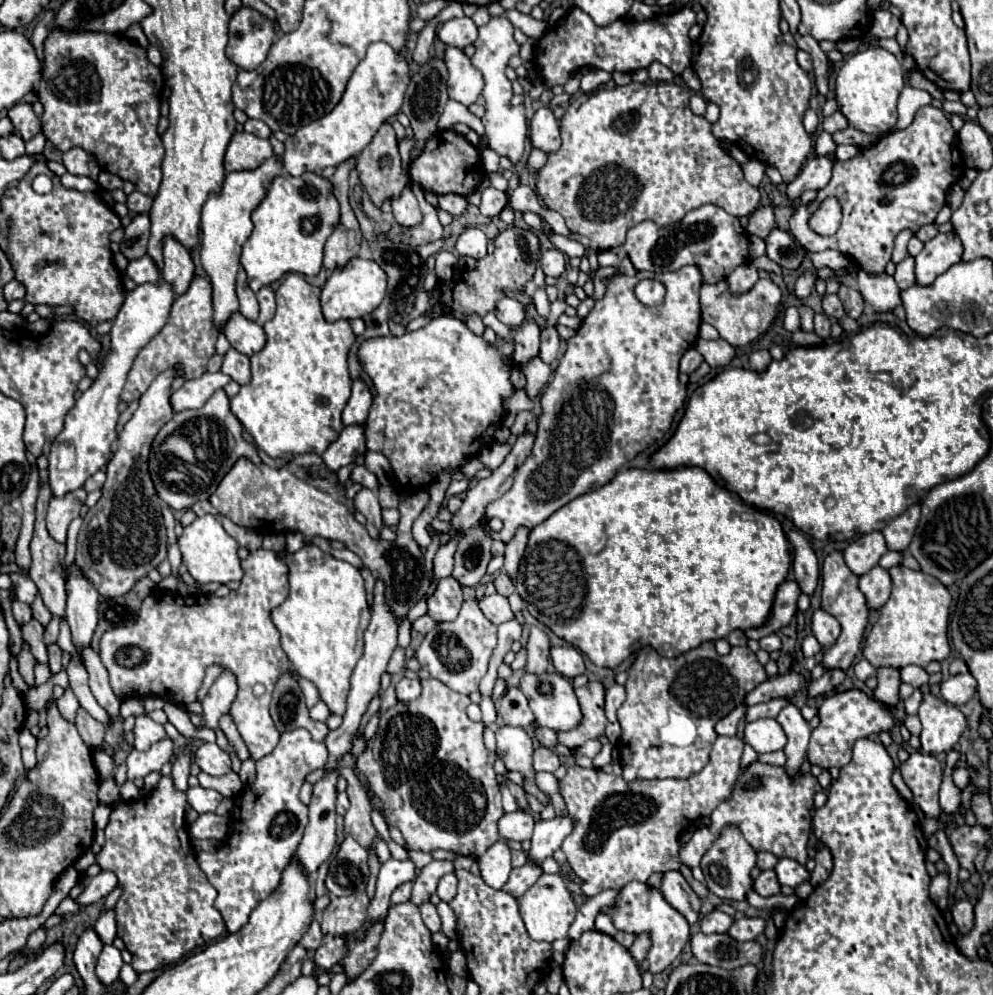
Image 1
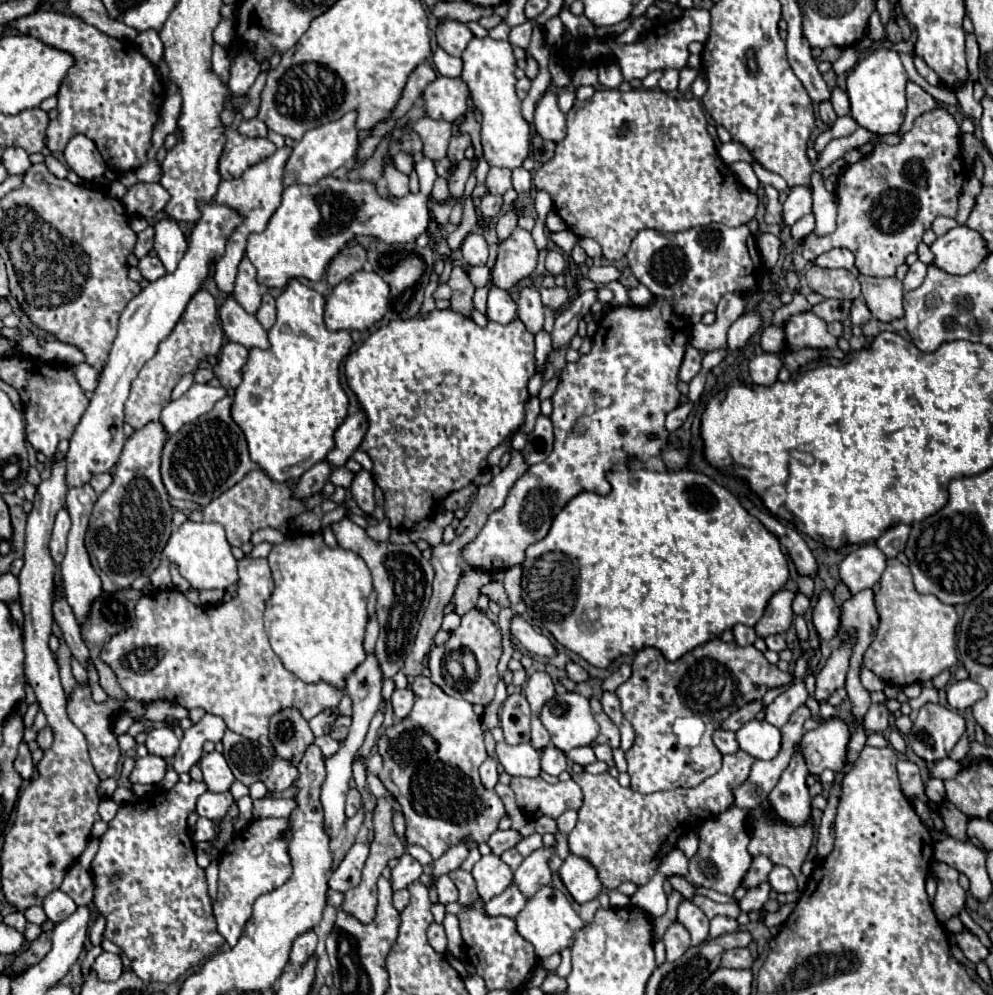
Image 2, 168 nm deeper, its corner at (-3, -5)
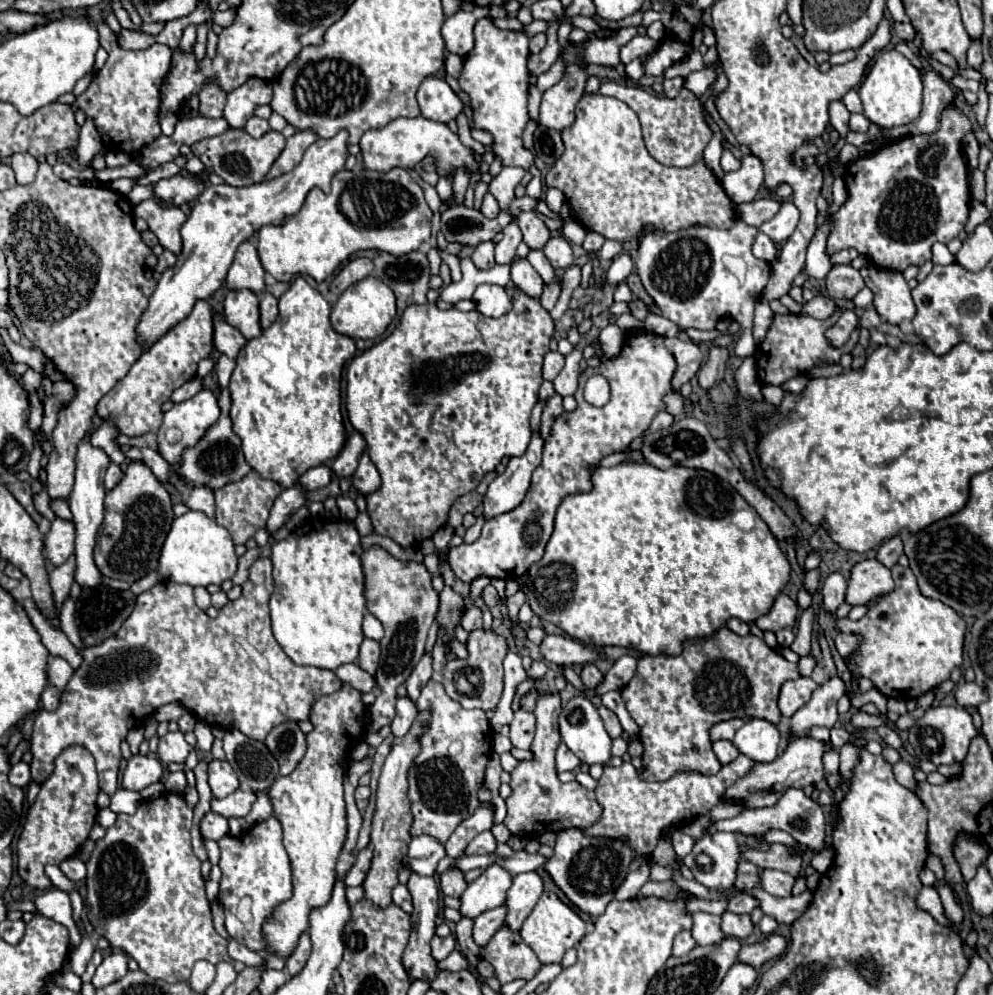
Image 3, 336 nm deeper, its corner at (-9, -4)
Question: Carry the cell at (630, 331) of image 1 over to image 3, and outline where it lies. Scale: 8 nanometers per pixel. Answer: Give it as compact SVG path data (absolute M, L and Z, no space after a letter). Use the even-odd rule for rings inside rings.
M646 329L626 333L622 351L602 363L598 369L580 373L580 387L576 391L578 407L556 419L552 435L546 439L542 463L532 473L532 483L526 499L510 513L498 515L484 523L480 537L474 543L452 547L450 565L458 579L470 583L474 577L500 577L514 579L524 575L534 561L540 561L544 547L554 529L554 515L566 495L584 493L592 489L592 473L604 455L628 449L654 419L658 411L666 411L664 397L674 393L672 377L676 371L676 357L666 347L664 337ZM592 375L604 375L610 383L612 397L604 407L594 407L584 401L584 385Z

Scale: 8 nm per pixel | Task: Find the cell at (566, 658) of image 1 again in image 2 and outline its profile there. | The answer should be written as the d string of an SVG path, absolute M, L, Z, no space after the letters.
M570 662L570 664L566 666L566 672L568 672L568 678L574 680L574 682L586 682L586 680L590 678L588 672L586 672L580 664L576 664L576 662Z

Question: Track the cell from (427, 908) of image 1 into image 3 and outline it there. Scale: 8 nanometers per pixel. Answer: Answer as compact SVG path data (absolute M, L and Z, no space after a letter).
M434 935L434 937L432 937L432 957L434 957L436 961L446 959L446 957L454 951L454 945L456 945L456 941L454 941L452 935L448 935L448 937L438 937L438 935Z

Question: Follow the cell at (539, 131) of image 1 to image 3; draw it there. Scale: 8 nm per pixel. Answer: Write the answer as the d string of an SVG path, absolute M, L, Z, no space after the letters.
M570 45L564 53L560 53L564 61L568 63L566 75L562 77L560 83L550 87L542 95L540 103L540 117L538 123L550 129L566 129L574 125L574 109L580 97L584 95L584 85L586 85L586 75L584 75L584 65L580 65L576 49Z

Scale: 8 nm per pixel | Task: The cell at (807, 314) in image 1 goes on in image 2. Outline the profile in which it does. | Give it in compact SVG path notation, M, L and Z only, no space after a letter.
M812 312L794 314L784 322L786 350L796 352L802 348L836 348L838 338L826 330L826 322Z

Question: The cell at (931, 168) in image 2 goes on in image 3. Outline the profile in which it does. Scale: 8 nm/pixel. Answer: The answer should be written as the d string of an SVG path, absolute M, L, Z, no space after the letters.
M954 107L944 109L940 115L938 131L930 135L902 137L850 163L844 171L848 199L836 213L834 229L826 245L826 255L834 255L840 249L854 247L860 255L870 257L870 261L876 267L904 271L910 265L920 267L924 261L928 261L932 243L936 241L948 243L950 239L958 237L958 233L964 229L964 223L968 219L968 203L970 203L968 165L962 157L962 135L968 129L970 129L970 121L964 115L960 115Z

